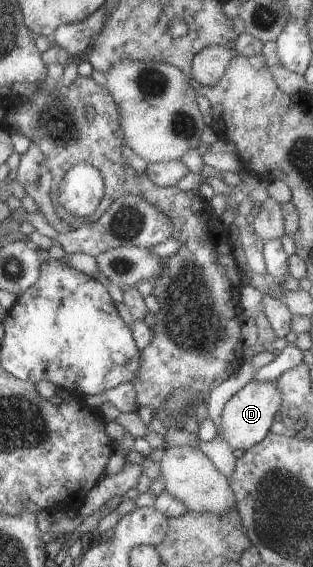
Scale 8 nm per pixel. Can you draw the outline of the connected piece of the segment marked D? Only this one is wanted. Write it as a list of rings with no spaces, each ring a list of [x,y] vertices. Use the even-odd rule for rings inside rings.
[[[251,381],[226,400],[222,412],[220,412],[218,438],[222,438],[222,442],[226,442],[226,445],[234,452],[241,453],[249,450],[269,432],[270,426],[274,422],[274,414],[279,411],[280,402],[280,394],[274,386],[274,381]]]

